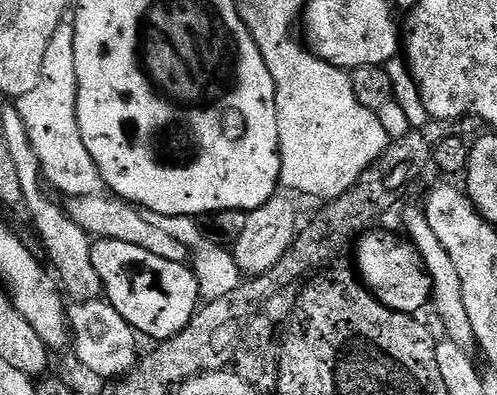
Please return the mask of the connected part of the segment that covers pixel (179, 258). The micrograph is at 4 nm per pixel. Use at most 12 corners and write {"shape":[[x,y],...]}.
{"shape":[[121,196],[75,197],[92,237],[184,265],[190,245]]}

